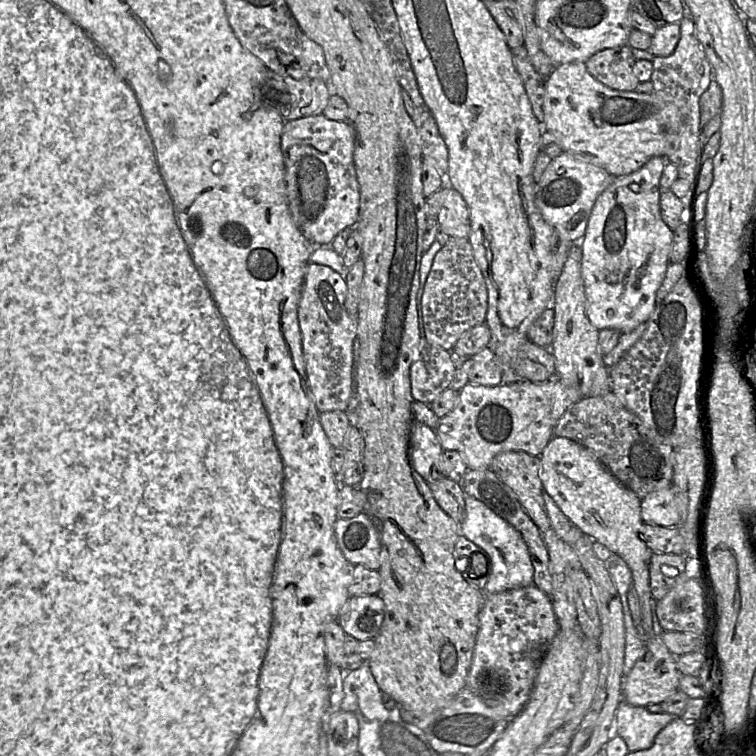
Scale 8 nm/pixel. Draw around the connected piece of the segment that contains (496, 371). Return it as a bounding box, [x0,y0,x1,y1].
[469,347,503,387]

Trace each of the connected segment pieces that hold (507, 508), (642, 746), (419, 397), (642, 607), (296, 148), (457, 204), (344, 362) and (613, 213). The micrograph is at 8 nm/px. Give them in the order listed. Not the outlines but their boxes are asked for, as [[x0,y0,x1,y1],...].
[[458,469,553,595],[615,700,675,752],[410,338,456,404],[539,436,656,641],[281,114,360,244],[437,185,470,238],[298,262,357,413],[581,156,673,334]]

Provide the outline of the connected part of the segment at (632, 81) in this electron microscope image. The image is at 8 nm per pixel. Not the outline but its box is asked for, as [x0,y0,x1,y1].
[584,45,639,91]

